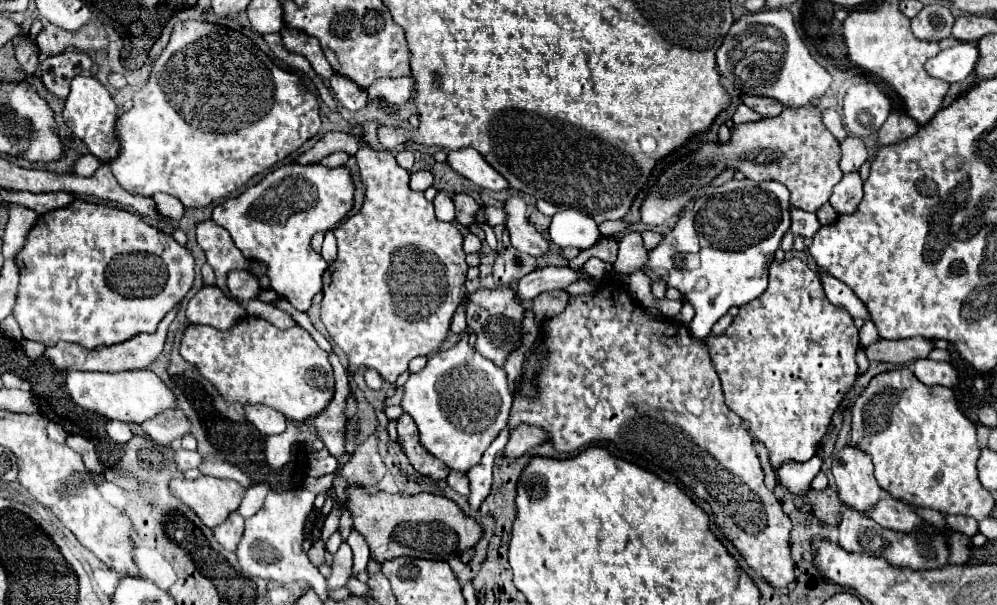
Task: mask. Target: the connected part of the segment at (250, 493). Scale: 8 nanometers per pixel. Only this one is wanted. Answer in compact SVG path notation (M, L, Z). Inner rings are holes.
M250 486L250 488L246 490L246 496L244 496L238 512L240 512L244 518L248 518L248 516L252 516L254 512L258 512L258 510L262 508L262 504L264 504L264 494L262 494L262 490L258 490L258 486Z

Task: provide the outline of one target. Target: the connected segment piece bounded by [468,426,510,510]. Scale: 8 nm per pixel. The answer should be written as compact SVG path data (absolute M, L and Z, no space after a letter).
M508 426L498 434L498 438L488 446L488 450L484 452L480 464L476 464L470 472L468 472L468 478L470 478L470 496L468 496L468 504L472 510L478 510L482 500L488 496L490 492L490 484L492 484L492 464L494 464L494 456L498 452L504 450L504 444L508 442L510 438L510 432L508 432Z

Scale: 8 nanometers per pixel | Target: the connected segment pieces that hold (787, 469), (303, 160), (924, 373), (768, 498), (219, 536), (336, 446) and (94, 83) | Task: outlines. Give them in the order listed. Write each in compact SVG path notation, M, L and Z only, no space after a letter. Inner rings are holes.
M814 456L812 460L806 462L794 462L788 460L788 464L780 464L780 468L776 468L776 478L778 482L796 498L806 500L810 488L810 482L816 478L816 474L820 472L822 460L818 456Z
M328 132L310 150L306 150L304 154L298 156L298 164L314 164L314 162L322 160L324 156L338 152L338 150L344 150L354 156L358 152L358 148L360 148L360 142L354 136L344 134L344 132Z
M930 358L914 362L914 374L926 386L954 388L958 384L958 372L948 362L934 362Z
M608 280L602 284L602 288L596 294L584 294L584 296L572 296L572 302L566 306L566 310L554 318L548 320L548 324L544 324L544 340L548 344L548 360L546 364L538 370L538 378L536 378L536 386L540 392L540 398L536 400L526 400L520 394L516 394L514 404L512 404L512 412L510 412L510 428L516 428L520 422L526 424L536 424L542 426L548 432L548 438L552 440L554 448L558 452L572 452L578 450L582 446L592 446L592 444L606 444L608 448L612 448L618 456L640 456L644 452L652 454L656 460L662 460L662 464L668 464L668 470L672 470L684 484L692 484L692 490L706 500L712 510L714 510L714 520L720 526L722 534L740 550L740 554L746 558L746 564L760 576L764 578L770 586L774 588L786 588L788 584L792 584L796 580L794 576L794 560L790 558L790 518L784 514L782 504L776 500L774 492L768 490L764 486L764 472L760 468L760 460L752 448L752 438L748 434L748 430L744 428L740 416L736 412L732 412L722 396L722 386L720 386L720 378L714 370L714 364L708 356L708 350L696 340L692 338L692 334L688 332L686 326L676 324L672 320L656 320L656 318L648 318L644 314L644 310L632 300L632 296L628 292L624 292L614 280Z
M232 512L226 522L222 522L220 526L214 528L216 540L218 540L226 550L230 550L230 552L236 550L242 532L244 532L244 518L242 518L238 512Z
M330 352L328 360L330 360L330 364L334 368L334 376L336 376L336 394L334 394L332 402L328 404L328 408L322 414L308 420L306 424L312 424L318 428L318 436L324 440L328 452L340 460L346 456L344 436L342 436L346 422L344 422L342 410L344 410L344 400L348 396L348 378L346 378L346 368L338 360L338 354Z
M76 76L70 86L70 94L64 104L64 120L66 126L72 130L76 138L80 138L88 150L100 158L102 162L112 160L118 154L118 142L114 134L114 122L116 122L118 108L110 96L110 92L92 76Z

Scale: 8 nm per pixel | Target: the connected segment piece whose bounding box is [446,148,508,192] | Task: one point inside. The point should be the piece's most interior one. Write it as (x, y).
(467, 162)

